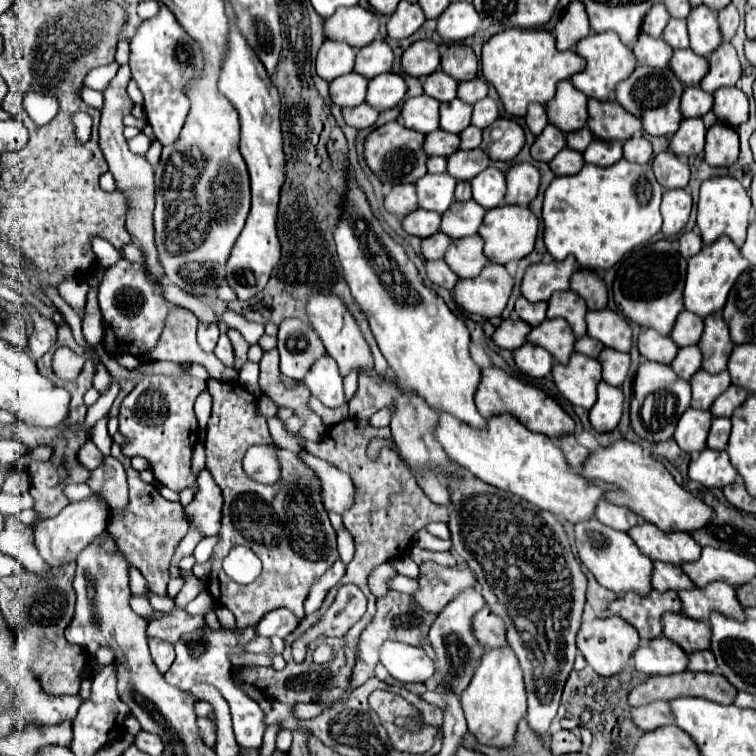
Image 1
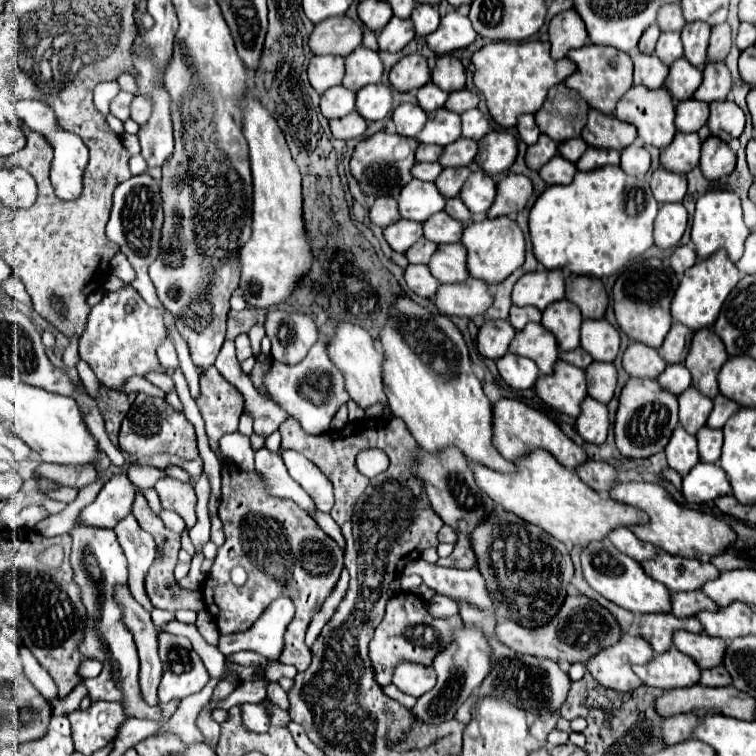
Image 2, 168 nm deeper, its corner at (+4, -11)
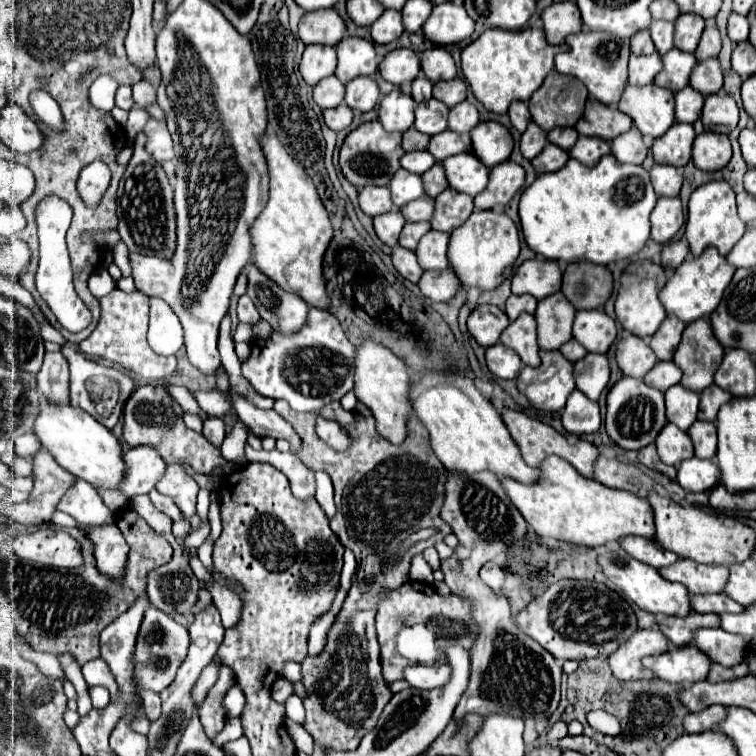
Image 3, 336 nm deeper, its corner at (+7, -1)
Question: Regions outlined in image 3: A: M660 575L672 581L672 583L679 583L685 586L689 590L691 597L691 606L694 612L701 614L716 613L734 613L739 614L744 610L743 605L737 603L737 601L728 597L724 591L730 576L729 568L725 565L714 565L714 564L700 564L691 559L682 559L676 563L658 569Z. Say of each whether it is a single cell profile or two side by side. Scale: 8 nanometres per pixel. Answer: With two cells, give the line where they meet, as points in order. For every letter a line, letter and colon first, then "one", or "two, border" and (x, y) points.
A: two, border (723, 593), (707, 593), (691, 595)

